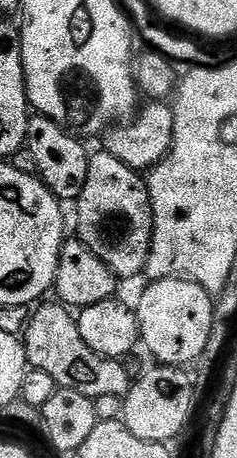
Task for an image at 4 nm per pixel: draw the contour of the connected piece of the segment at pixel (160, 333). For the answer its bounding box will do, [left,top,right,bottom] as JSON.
[136,277,215,368]

